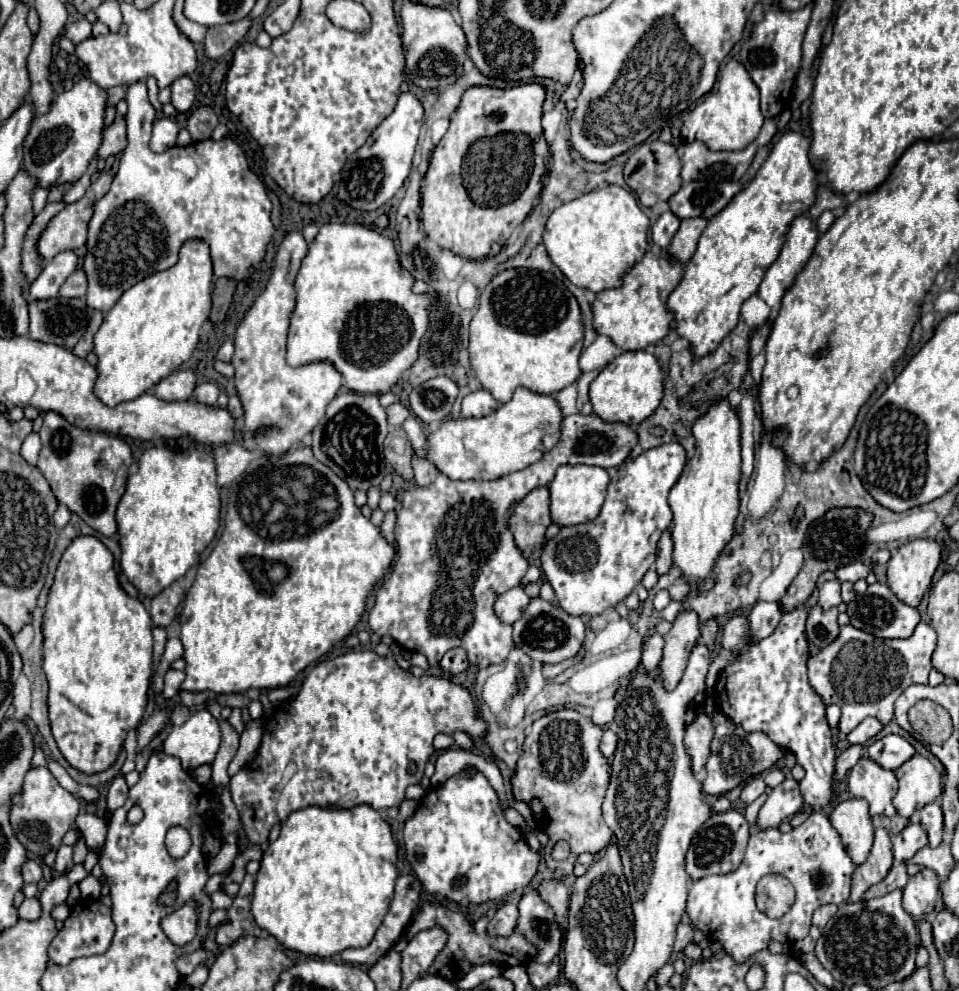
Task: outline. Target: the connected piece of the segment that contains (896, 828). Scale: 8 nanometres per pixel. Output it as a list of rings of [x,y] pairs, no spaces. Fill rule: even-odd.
[[[892,816],[892,818],[884,818],[884,828],[890,832],[890,834],[898,834],[902,828],[906,828],[910,824],[910,818],[904,818],[904,816]]]

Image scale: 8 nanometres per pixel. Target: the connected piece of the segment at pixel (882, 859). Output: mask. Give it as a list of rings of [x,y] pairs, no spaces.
[[[876,828],[874,836],[874,846],[870,850],[870,856],[864,864],[856,866],[852,874],[852,886],[850,886],[850,900],[848,902],[858,902],[862,900],[862,894],[878,884],[880,880],[886,878],[886,874],[892,868],[892,842],[890,834],[884,828]]]

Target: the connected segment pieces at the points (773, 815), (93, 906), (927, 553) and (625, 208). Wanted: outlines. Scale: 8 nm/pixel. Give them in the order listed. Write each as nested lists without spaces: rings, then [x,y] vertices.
[[[786,778],[778,788],[772,790],[764,806],[758,814],[758,830],[764,828],[776,828],[782,820],[792,818],[796,812],[800,812],[804,806],[802,794],[798,792],[798,782],[794,778]]]
[[[82,900],[72,908],[70,916],[64,920],[64,928],[52,940],[48,948],[48,956],[56,964],[70,964],[72,960],[82,956],[104,954],[112,942],[112,936],[114,936],[114,922],[110,918],[110,908],[98,900],[90,900],[90,902]]]
[[[912,540],[900,546],[888,562],[888,586],[908,606],[918,606],[930,590],[942,548],[936,540]]]
[[[606,186],[556,208],[546,222],[544,246],[572,284],[602,292],[622,286],[624,274],[642,260],[648,246],[648,224],[648,216],[626,188]]]

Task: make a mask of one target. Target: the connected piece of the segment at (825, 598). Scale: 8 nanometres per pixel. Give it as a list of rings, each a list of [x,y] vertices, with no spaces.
[[[828,580],[822,584],[820,588],[820,596],[818,596],[818,604],[826,610],[832,606],[840,606],[842,598],[840,598],[840,582],[838,580]]]

